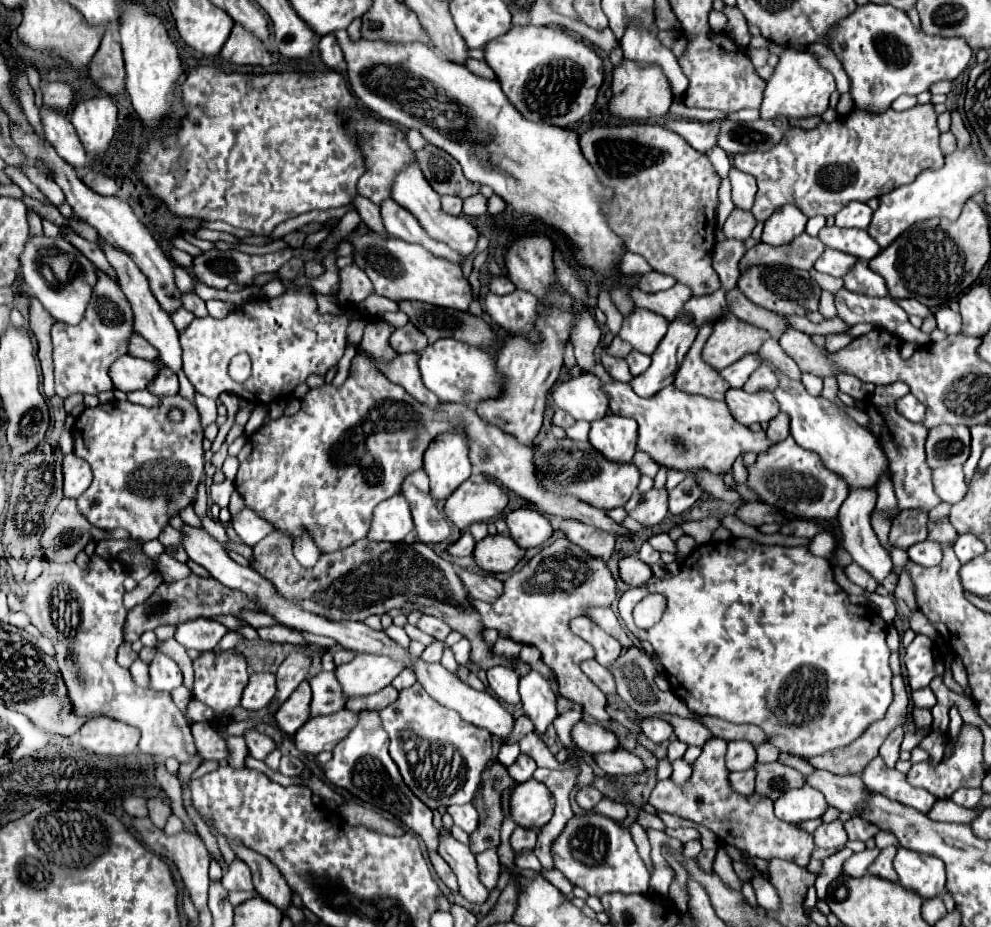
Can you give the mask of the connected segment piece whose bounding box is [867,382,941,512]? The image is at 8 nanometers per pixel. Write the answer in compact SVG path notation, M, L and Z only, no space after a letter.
M895 382L889 386L877 386L867 402L867 414L871 416L871 432L879 438L879 442L885 446L885 454L889 458L891 478L895 486L897 506L901 510L921 510L931 512L941 500L933 490L931 482L931 468L925 462L925 440L927 440L927 428L923 424L909 422L895 410L895 402L909 392L909 386L905 382Z

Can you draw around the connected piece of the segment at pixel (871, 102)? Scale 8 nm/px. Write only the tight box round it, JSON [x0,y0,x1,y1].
[831,4,973,112]

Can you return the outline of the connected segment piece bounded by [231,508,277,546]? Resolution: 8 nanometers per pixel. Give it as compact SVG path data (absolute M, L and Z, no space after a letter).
M243 508L241 512L237 512L231 518L231 524L237 532L237 536L247 544L247 546L255 546L259 540L263 540L267 534L277 532L277 528L273 524L269 524L265 518L261 518L257 512L253 512L251 508Z

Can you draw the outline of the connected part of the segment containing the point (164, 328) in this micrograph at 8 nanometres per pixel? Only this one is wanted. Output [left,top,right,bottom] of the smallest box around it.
[101,244,183,372]

